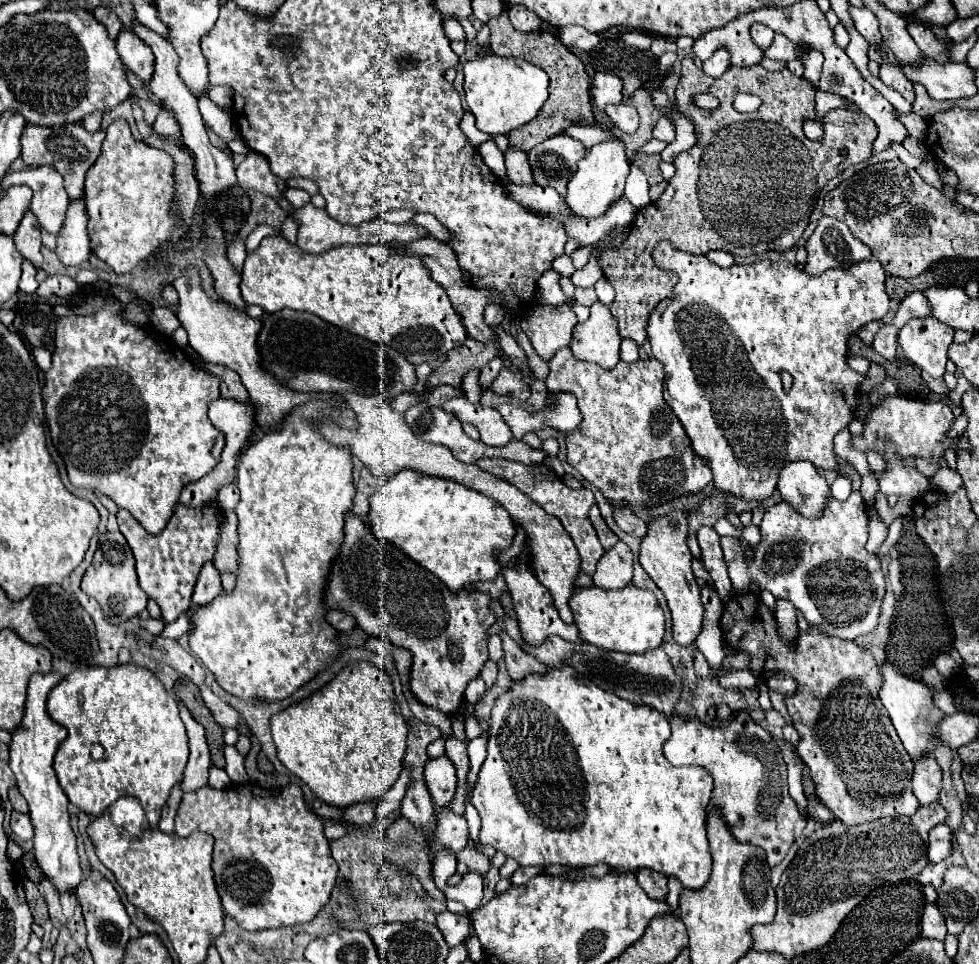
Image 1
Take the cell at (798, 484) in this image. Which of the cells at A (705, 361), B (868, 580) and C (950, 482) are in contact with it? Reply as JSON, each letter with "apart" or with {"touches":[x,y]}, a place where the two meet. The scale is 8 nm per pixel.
{"A":{"touches":[792,461]},"B":{"touches":[806,515]},"C":"apart"}

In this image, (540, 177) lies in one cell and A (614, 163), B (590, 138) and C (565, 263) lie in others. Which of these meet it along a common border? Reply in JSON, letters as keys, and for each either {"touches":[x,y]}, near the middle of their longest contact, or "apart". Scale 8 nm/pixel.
{"A":{"touches":[574,173]},"B":{"touches":[576,139]},"C":"apart"}

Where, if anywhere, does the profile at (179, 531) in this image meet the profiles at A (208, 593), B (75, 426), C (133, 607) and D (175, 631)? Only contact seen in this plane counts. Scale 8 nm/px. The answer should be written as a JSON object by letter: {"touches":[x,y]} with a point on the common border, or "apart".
{"A":{"touches":[195,584]},"B":{"touches":[143,526]},"C":{"touches":[134,563]},"D":{"touches":[177,618]}}

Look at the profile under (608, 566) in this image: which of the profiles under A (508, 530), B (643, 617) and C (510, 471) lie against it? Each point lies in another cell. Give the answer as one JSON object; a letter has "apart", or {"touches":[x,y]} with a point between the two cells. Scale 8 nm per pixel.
{"A":"apart","B":{"touches":[611,588]},"C":{"touches":[597,562]}}

